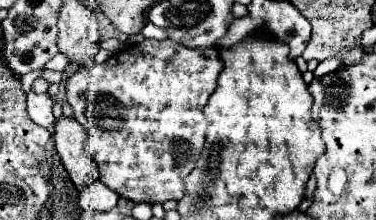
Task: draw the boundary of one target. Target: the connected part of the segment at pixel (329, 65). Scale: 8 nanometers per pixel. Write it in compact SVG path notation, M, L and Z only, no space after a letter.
M333 55L333 57L329 57L329 59L325 59L325 61L321 61L321 63L317 65L315 75L325 75L327 71L337 71L337 69L339 69L339 65L341 65L341 61Z

